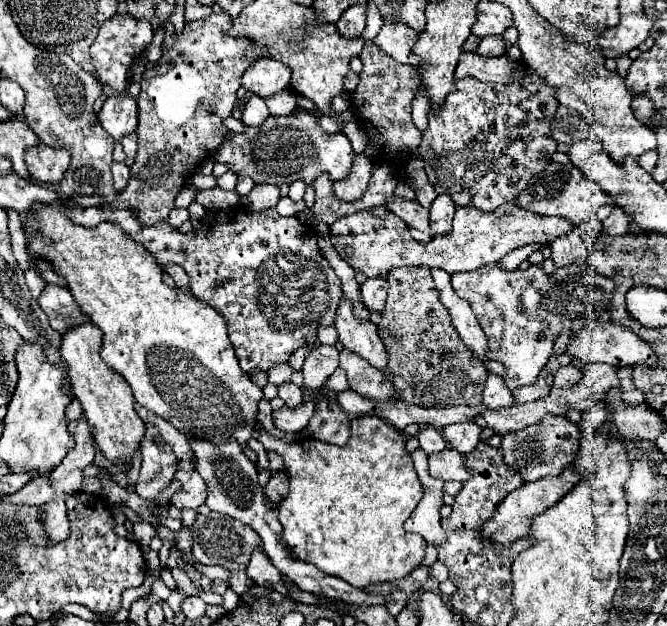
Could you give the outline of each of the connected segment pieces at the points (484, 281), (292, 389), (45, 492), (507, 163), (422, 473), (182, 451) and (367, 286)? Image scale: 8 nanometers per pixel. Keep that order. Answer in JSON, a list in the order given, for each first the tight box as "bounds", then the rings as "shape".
[{"bounds":[452,264,614,390],"shape":[[[488,264],[472,272],[452,274],[452,288],[458,296],[470,302],[488,340],[486,356],[506,366],[502,380],[508,390],[516,390],[534,384],[546,360],[552,356],[552,348],[560,332],[580,332],[590,324],[610,322],[608,306],[614,282],[594,270],[552,282],[542,272],[542,266],[508,272],[500,264]]]},{"bounds":[278,382,304,408],"shape":[[[288,382],[288,384],[282,384],[280,390],[278,390],[278,396],[286,402],[288,408],[298,408],[302,402],[304,402],[304,394],[302,394],[302,388],[298,388],[296,384]]]},{"bounds":[6,476,54,506],"shape":[[[42,476],[42,480],[30,480],[30,484],[26,484],[22,490],[6,496],[6,502],[20,506],[42,506],[46,500],[50,500],[50,496],[54,496],[54,492],[50,492],[48,476]]]},{"bounds":[418,70,558,212],"shape":[[[526,70],[524,82],[510,86],[492,86],[478,80],[455,80],[455,90],[446,96],[440,110],[428,114],[428,130],[422,134],[418,154],[426,160],[428,182],[436,188],[436,194],[448,194],[456,206],[476,206],[484,212],[494,212],[498,206],[512,202],[526,188],[528,180],[546,168],[556,152],[556,140],[550,132],[550,122],[556,114],[558,100],[554,88],[550,88],[542,76],[534,76]]]},{"bounds":[404,448,446,546],"shape":[[[416,448],[412,452],[414,468],[418,472],[418,478],[424,486],[424,496],[412,516],[406,520],[404,528],[406,532],[420,534],[430,546],[440,546],[446,542],[446,534],[440,526],[440,506],[442,506],[442,494],[444,494],[444,482],[434,480],[428,476],[428,456],[422,448]]]},{"bounds":[134,402,192,462],"shape":[[[138,402],[134,404],[134,410],[136,410],[136,414],[138,414],[146,424],[154,424],[154,426],[158,428],[158,432],[164,436],[164,440],[172,446],[172,450],[174,450],[174,454],[176,454],[178,460],[188,460],[188,462],[192,462],[192,454],[190,454],[188,440],[186,440],[186,436],[184,436],[180,430],[176,430],[170,422],[162,420],[160,416],[148,412],[148,410],[142,408]]]},{"bounds":[362,278,388,312],"shape":[[[368,278],[362,286],[362,300],[366,304],[368,310],[372,312],[384,312],[386,308],[386,292],[388,292],[388,284],[384,278]]]}]

